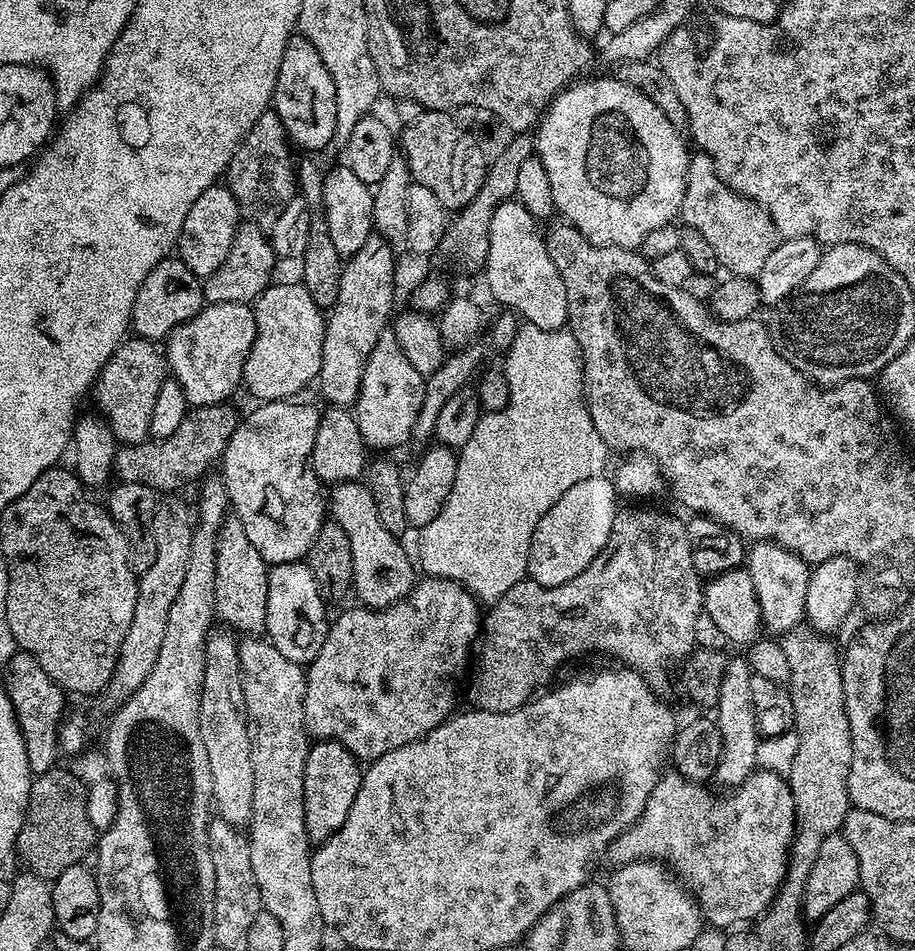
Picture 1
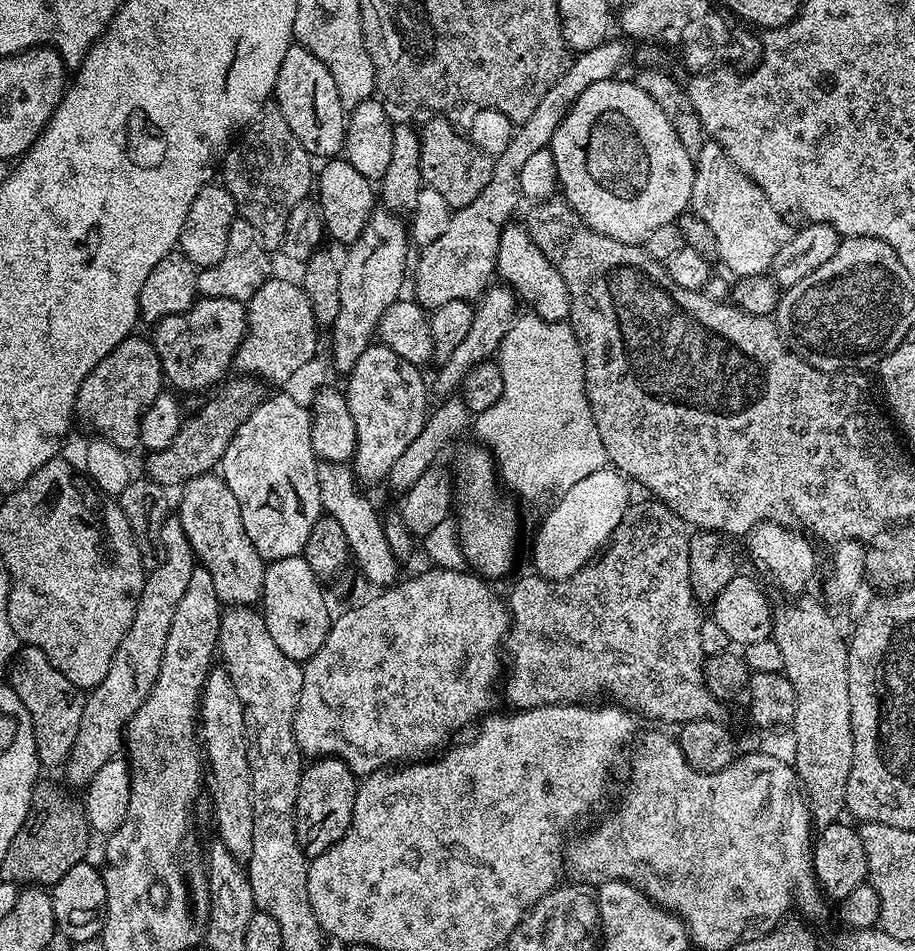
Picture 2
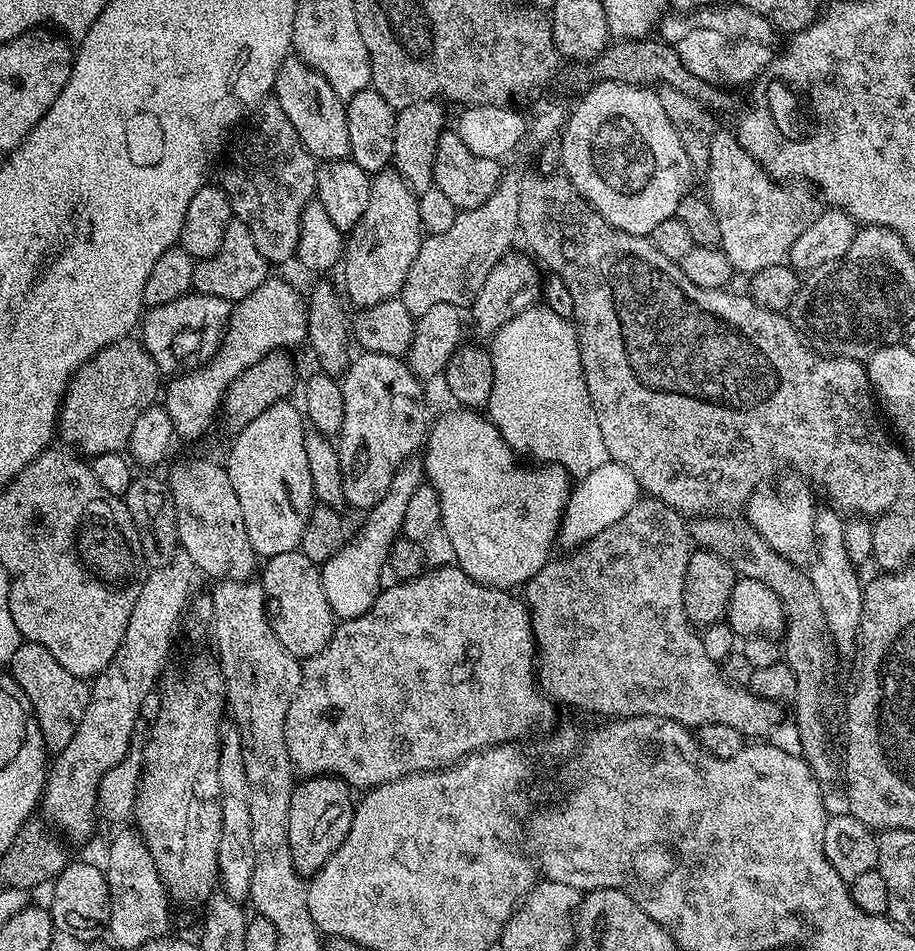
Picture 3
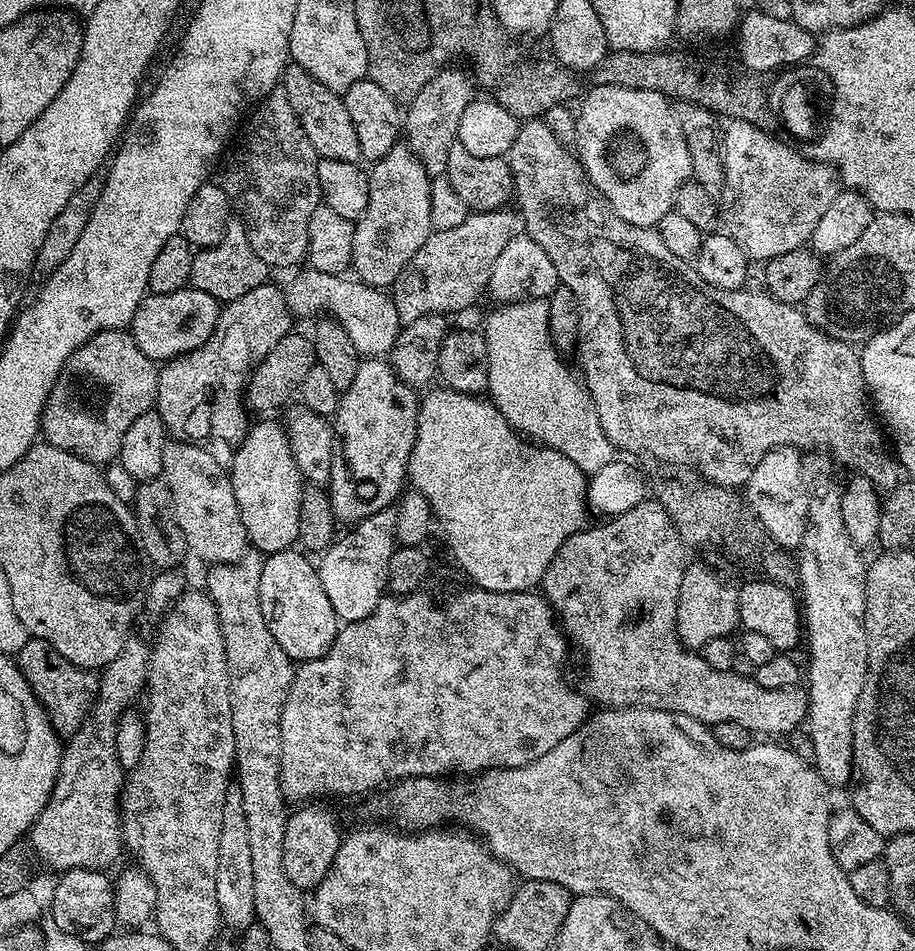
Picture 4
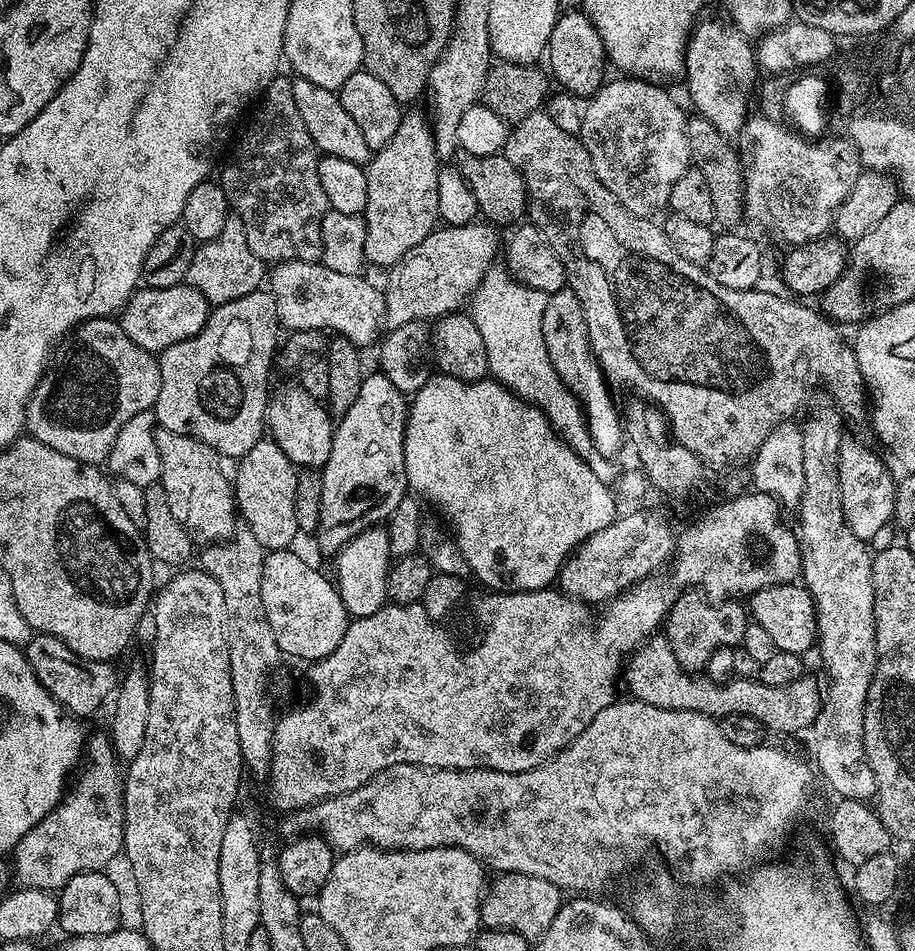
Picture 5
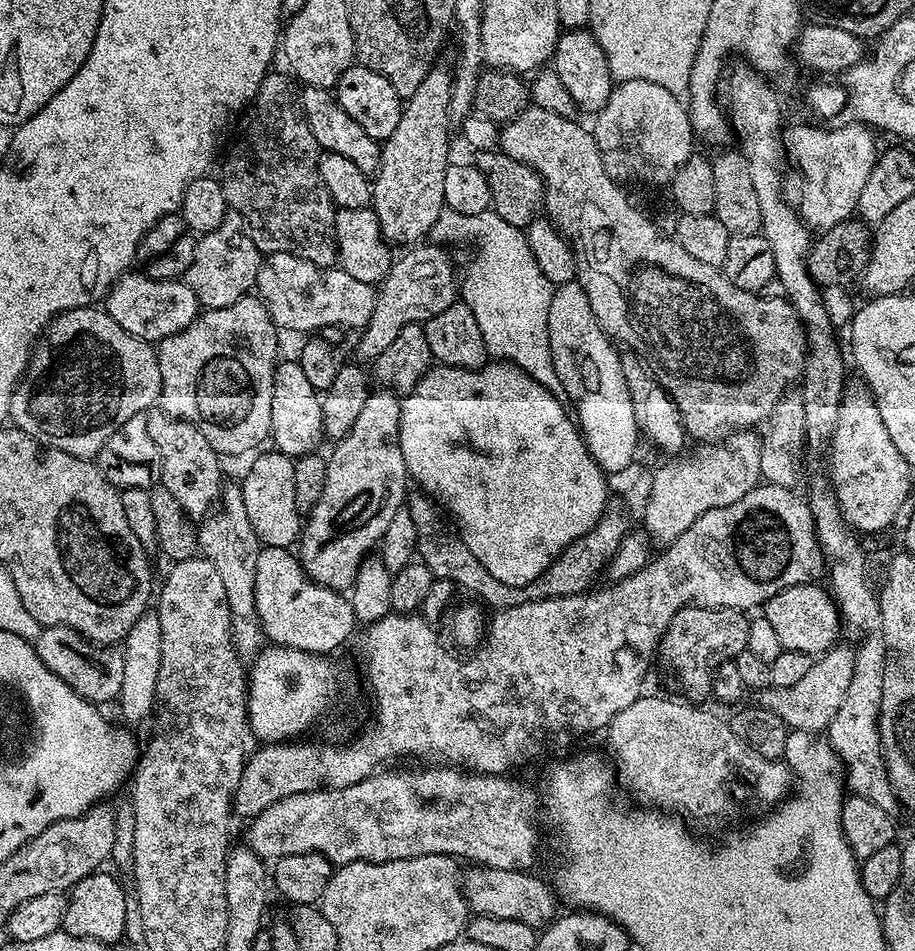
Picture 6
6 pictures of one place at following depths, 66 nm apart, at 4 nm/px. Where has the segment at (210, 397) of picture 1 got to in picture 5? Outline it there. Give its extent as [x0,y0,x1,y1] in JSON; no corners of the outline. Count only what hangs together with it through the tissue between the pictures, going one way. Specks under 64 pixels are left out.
[118,282,209,354]

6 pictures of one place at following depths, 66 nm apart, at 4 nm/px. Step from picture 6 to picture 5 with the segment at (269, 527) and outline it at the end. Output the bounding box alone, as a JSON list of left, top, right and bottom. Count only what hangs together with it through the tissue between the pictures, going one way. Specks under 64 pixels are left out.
[234,438,298,550]

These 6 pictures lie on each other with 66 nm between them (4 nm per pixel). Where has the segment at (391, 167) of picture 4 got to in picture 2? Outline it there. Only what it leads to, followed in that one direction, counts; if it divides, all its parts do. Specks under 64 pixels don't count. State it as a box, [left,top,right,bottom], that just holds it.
[330,210,410,374]

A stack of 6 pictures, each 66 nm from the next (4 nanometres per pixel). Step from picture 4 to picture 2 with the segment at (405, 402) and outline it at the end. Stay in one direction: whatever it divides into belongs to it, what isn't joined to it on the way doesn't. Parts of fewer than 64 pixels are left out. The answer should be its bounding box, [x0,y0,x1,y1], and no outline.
[346,342,430,486]

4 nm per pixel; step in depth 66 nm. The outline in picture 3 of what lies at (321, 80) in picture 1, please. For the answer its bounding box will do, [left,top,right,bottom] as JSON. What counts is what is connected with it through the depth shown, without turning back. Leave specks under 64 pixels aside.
[274,54,350,161]

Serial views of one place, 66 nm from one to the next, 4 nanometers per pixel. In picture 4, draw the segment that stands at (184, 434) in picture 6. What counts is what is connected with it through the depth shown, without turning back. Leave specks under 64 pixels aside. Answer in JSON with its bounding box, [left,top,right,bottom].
[162,439,250,566]

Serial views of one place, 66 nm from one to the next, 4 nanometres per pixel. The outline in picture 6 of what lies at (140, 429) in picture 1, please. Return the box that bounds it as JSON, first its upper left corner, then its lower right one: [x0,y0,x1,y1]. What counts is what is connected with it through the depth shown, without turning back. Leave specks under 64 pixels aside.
[10,307,162,460]

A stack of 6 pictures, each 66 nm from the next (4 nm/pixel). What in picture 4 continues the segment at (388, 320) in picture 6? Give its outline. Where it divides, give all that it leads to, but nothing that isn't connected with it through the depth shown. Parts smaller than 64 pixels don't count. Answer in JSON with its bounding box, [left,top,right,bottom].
[390,210,518,321]

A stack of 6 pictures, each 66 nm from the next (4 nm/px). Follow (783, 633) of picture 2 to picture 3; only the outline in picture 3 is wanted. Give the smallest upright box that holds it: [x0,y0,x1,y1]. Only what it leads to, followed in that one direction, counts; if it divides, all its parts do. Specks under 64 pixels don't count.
[690,514,838,782]

